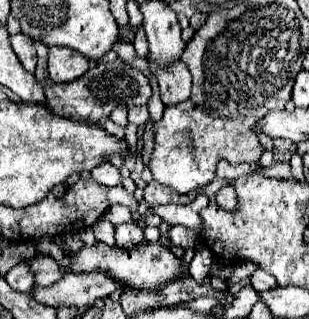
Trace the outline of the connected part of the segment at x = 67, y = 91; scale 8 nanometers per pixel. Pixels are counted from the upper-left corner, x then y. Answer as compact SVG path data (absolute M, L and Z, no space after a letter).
M34 41L34 47L38 51L38 67L36 67L34 75L46 91L46 107L60 117L98 125L104 119L108 119L110 111L116 109L118 105L126 105L126 107L146 105L152 97L152 85L150 85L148 77L140 69L130 67L122 59L116 59L112 63L98 63L82 79L78 79L74 83L54 83L46 71L48 47L44 47L42 41Z

